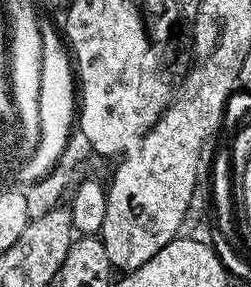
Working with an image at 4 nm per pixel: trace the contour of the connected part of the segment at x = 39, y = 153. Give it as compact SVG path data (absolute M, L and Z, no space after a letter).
M39 37L41 44L41 89L40 89L40 141L33 155L25 160L18 168L18 178L24 179L24 184L30 185L47 178L56 166L61 163L63 150L67 147L67 138L73 135L73 125L77 119L77 113L69 113L69 107L77 107L77 99L73 94L73 75L70 70L63 71L63 51L65 55L65 43L62 38L56 37L53 41L45 41L45 37Z

